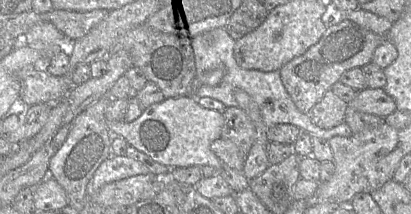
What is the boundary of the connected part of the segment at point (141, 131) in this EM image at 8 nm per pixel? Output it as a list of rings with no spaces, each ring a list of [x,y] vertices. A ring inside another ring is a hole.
[[[195,96],[165,98],[164,101],[148,106],[142,114],[130,123],[107,121],[107,127],[114,136],[121,136],[129,145],[145,153],[154,161],[171,168],[191,166],[212,166],[230,186],[233,193],[249,187],[243,171],[237,171],[223,163],[211,150],[211,143],[221,137],[224,124],[223,114],[217,110],[201,107]]]

